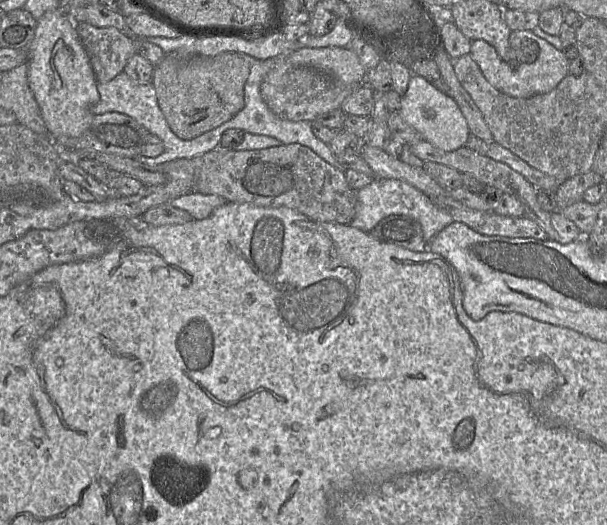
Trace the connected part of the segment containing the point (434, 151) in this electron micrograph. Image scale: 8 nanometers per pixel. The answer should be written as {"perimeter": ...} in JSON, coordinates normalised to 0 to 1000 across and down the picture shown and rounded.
{"perimeter":[[[692,267],[675,274],[679,291],[697,309],[718,309],[748,320],[761,331],[773,331],[789,347],[801,350],[834,370],[845,370],[855,377],[863,392],[863,411],[886,427],[903,448],[903,457],[918,459],[918,444],[908,427],[908,406],[896,402],[885,381],[883,358],[857,330],[842,322],[837,314],[817,307],[804,297],[771,280],[759,280],[750,288],[730,288],[710,272]]]}

